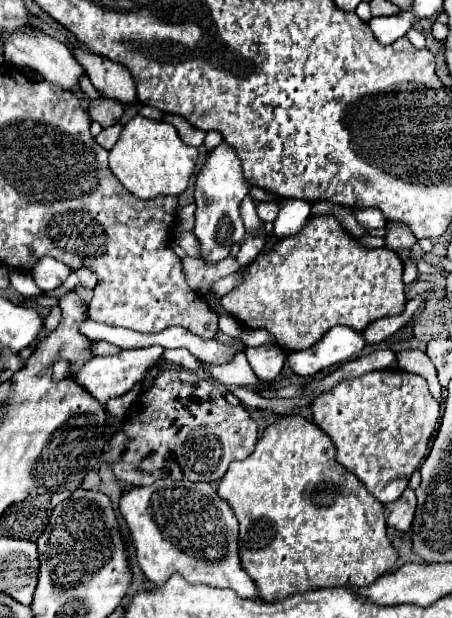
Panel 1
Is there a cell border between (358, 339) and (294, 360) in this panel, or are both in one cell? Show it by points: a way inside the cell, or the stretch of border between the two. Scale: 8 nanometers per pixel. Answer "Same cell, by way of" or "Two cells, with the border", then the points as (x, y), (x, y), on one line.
Same cell, by way of (329, 345), (317, 361)

